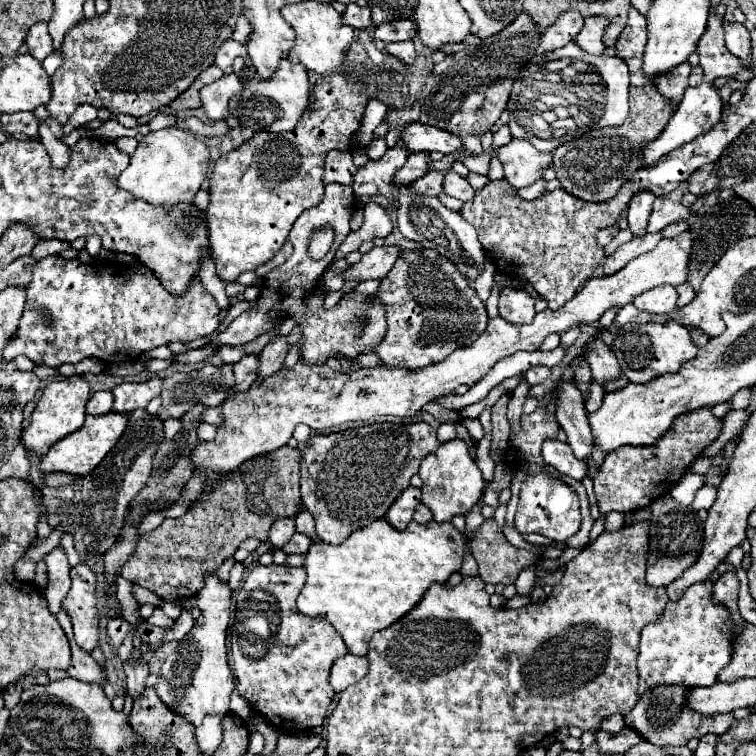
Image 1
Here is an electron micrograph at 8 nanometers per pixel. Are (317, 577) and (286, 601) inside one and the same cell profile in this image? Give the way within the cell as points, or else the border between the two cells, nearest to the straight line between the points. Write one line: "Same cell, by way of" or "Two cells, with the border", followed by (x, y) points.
Two cells, with the border (303, 566), (307, 573), (307, 579), (300, 594), (297, 596), (297, 608), (300, 610), (300, 613), (308, 617), (331, 623), (336, 632)

